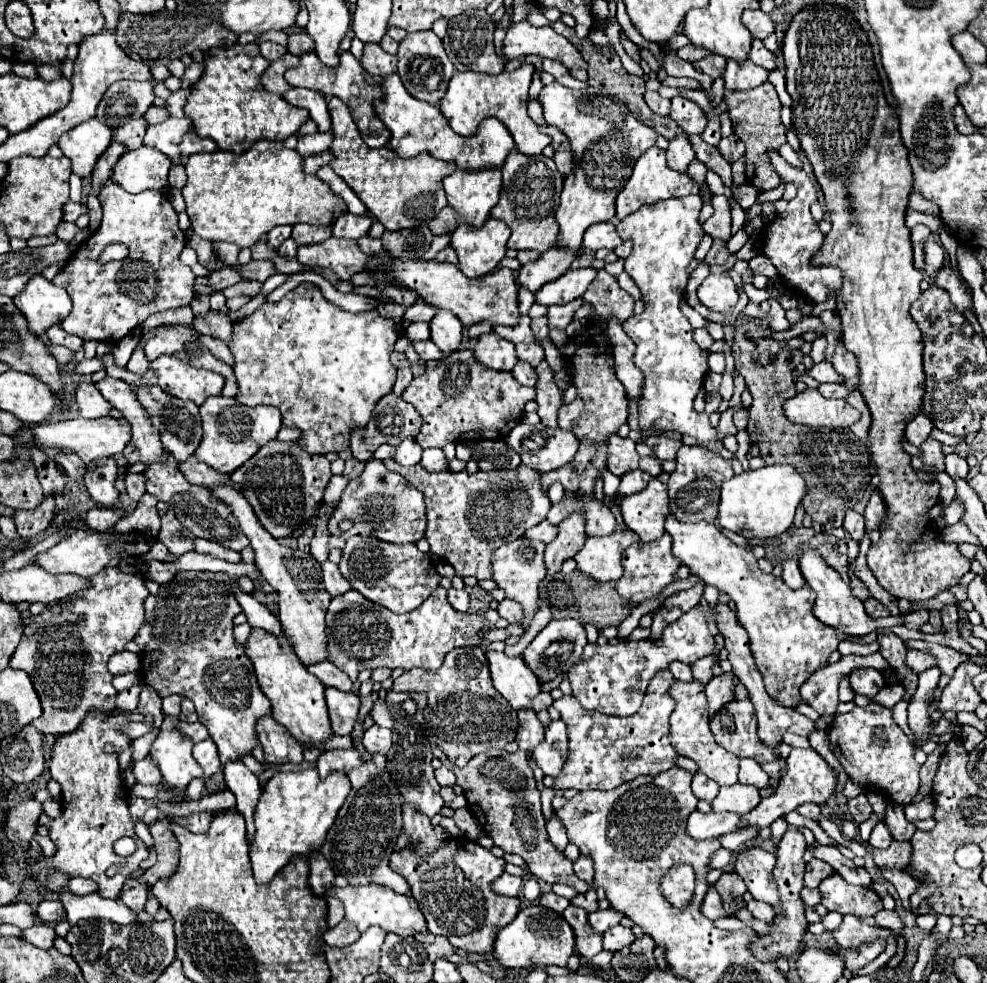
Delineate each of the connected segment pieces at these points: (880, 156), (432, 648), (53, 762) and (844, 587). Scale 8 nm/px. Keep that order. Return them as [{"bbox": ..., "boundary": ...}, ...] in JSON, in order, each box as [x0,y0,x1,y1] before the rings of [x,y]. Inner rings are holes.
[{"bbox":[782,3,970,601],"boundary":[[[820,3],[800,11],[786,31],[782,55],[786,65],[786,87],[792,97],[792,125],[824,191],[832,221],[832,231],[826,235],[824,245],[814,255],[812,263],[832,265],[842,271],[844,283],[836,293],[836,311],[842,319],[842,345],[856,355],[860,365],[858,389],[872,413],[868,435],[870,455],[880,477],[878,489],[888,505],[888,517],[880,529],[882,537],[878,545],[872,545],[868,551],[868,567],[892,597],[908,601],[932,599],[946,587],[956,585],[960,577],[970,571],[970,559],[966,559],[956,545],[936,539],[928,529],[924,513],[936,505],[940,485],[936,481],[920,481],[910,465],[910,455],[904,453],[900,445],[906,421],[912,413],[918,413],[924,395],[922,333],[908,313],[912,301],[920,295],[922,281],[922,273],[912,265],[910,229],[904,225],[908,195],[912,193],[914,181],[906,159],[908,149],[904,149],[900,139],[898,117],[884,99],[868,37],[846,7]]]},{"bbox":[326,587,484,681],"boundary":[[[438,587],[418,609],[396,615],[386,607],[380,607],[358,591],[350,589],[330,601],[326,611],[326,633],[328,633],[328,659],[348,673],[352,681],[364,669],[426,669],[434,671],[442,665],[446,653],[454,647],[478,645],[484,631],[484,619],[478,615],[458,613],[446,599],[446,589]]]},{"bbox":[38,711,148,899],"boundary":[[[92,711],[76,731],[56,739],[50,757],[50,775],[62,787],[62,815],[56,819],[50,819],[48,815],[40,817],[40,825],[50,829],[50,839],[56,843],[56,855],[42,855],[38,865],[64,871],[68,877],[92,879],[98,885],[98,895],[106,899],[118,899],[126,877],[140,867],[142,859],[148,859],[148,847],[134,833],[132,815],[128,811],[128,787],[118,771],[118,751],[124,751],[132,743],[122,731],[128,723],[128,717],[122,713],[104,717],[102,713]],[[120,837],[132,837],[136,841],[138,849],[130,857],[114,853],[114,843]],[[114,863],[122,865],[120,873],[106,877],[106,869]]]},{"bbox":[798,549,890,635],"boundary":[[[802,549],[800,559],[798,559],[800,571],[806,579],[806,583],[810,585],[810,589],[816,593],[816,601],[814,601],[814,615],[816,619],[820,619],[822,623],[826,623],[828,627],[852,627],[852,631],[844,631],[848,635],[868,635],[880,627],[890,627],[890,617],[886,619],[870,619],[864,613],[864,605],[860,599],[854,597],[850,585],[840,577],[840,573],[836,573],[836,569],[832,569],[824,557],[820,557],[820,553],[816,553],[816,549]]]}]

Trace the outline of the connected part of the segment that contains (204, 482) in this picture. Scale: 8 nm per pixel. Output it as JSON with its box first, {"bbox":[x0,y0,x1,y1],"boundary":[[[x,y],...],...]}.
{"bbox":[178,457,238,487],"boundary":[[[188,457],[188,461],[184,463],[178,463],[178,469],[180,473],[194,485],[202,485],[202,487],[210,487],[210,485],[218,485],[218,483],[228,483],[232,487],[238,487],[230,481],[228,475],[222,475],[218,471],[214,471],[212,467],[208,467],[206,463],[200,463],[196,461],[196,457]]]}

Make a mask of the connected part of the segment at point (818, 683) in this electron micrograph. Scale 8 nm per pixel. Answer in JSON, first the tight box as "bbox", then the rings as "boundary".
{"bbox":[800,653,886,715],"boundary":[[[878,653],[868,657],[858,655],[846,655],[834,665],[826,665],[818,671],[814,671],[808,681],[800,687],[802,699],[816,709],[820,715],[834,715],[838,705],[838,683],[842,675],[848,675],[854,667],[876,667],[880,671],[886,669],[886,661]]]}

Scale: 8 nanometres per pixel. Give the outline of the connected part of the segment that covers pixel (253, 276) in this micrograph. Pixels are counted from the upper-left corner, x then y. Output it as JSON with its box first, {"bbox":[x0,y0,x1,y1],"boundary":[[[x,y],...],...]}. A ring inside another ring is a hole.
{"bbox":[238,261,276,283],"boundary":[[[250,261],[246,265],[240,265],[238,269],[246,281],[260,281],[260,283],[264,283],[270,275],[276,273],[272,261]]]}

